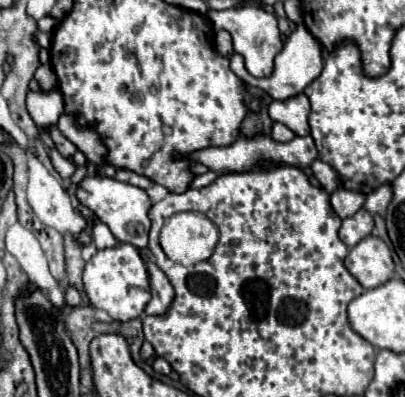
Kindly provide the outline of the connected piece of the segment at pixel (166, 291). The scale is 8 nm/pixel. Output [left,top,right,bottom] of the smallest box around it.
[146,263,174,315]

